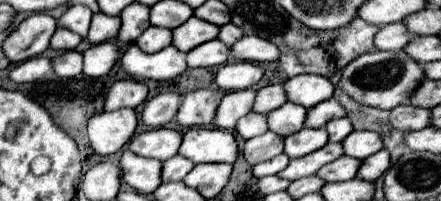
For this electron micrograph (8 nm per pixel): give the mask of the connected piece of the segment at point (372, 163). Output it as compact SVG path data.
M382 149L382 151L378 151L372 157L362 161L358 177L366 179L366 181L376 181L380 175L384 175L384 171L388 167L390 167L390 153L386 149Z

